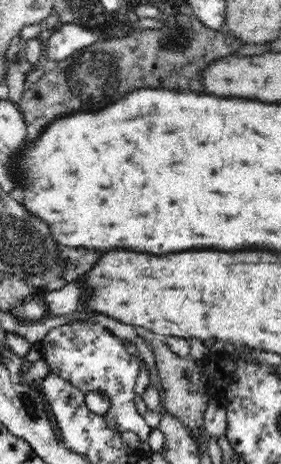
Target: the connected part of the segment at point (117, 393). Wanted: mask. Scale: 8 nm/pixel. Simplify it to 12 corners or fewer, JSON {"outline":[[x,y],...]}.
{"outline":[[74,320],[33,344],[51,372],[108,395],[107,425],[148,442],[138,356],[101,324]]}

